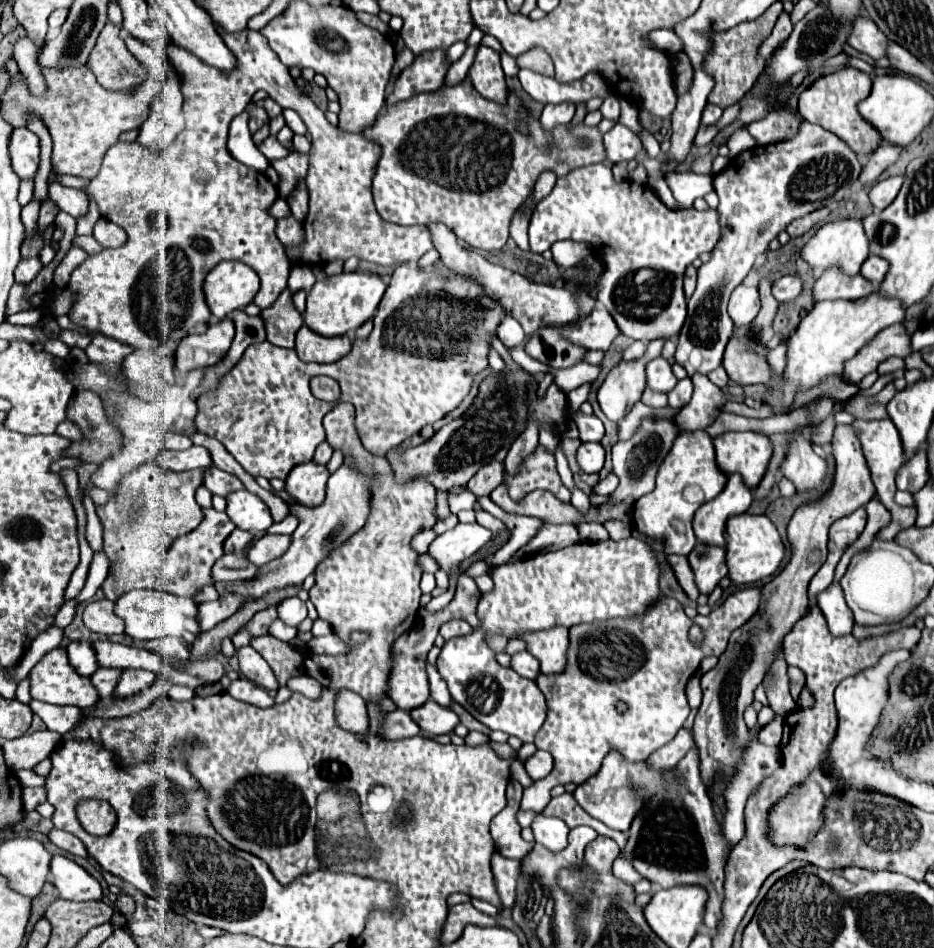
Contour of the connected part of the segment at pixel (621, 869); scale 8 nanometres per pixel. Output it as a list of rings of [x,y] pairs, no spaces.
[[[616,860],[612,872],[614,872],[616,878],[620,878],[620,880],[626,882],[626,884],[636,884],[636,882],[640,880],[640,876],[638,876],[638,874],[632,870],[632,866],[630,866],[628,862],[624,862],[624,860]]]

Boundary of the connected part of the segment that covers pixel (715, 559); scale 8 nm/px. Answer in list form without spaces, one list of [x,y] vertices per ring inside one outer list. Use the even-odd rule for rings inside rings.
[[[696,544],[696,548],[688,554],[688,562],[694,572],[694,580],[700,594],[712,594],[716,584],[728,574],[724,554],[724,548],[704,544]]]

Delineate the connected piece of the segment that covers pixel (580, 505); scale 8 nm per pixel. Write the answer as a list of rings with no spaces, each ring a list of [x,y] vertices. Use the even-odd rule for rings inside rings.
[[[576,488],[576,490],[572,492],[572,506],[574,506],[582,516],[586,516],[588,510],[590,510],[590,500],[588,500],[588,496],[586,496],[584,492],[580,492],[580,488]]]

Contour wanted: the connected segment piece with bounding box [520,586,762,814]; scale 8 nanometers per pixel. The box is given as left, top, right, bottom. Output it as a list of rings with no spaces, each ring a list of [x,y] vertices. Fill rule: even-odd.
[[[758,586],[738,590],[708,616],[694,620],[684,614],[678,600],[662,596],[646,614],[572,626],[564,670],[560,674],[538,674],[534,680],[548,702],[548,716],[534,744],[554,756],[554,768],[546,778],[524,790],[520,810],[540,814],[554,786],[586,782],[600,770],[610,750],[618,750],[628,762],[640,762],[668,744],[690,714],[686,700],[688,678],[698,670],[702,658],[724,654],[730,634],[758,612],[760,596],[762,588]],[[694,622],[704,634],[700,644],[688,638]],[[618,700],[628,704],[626,714],[616,712]]]

